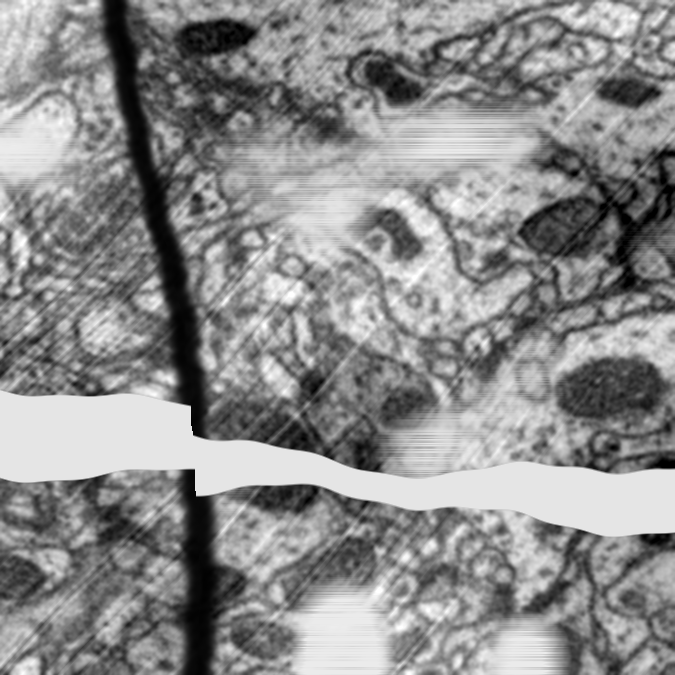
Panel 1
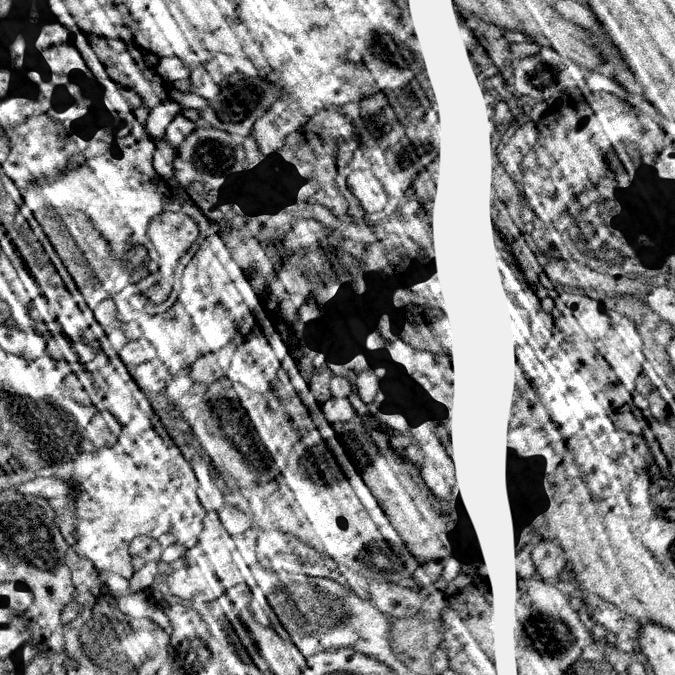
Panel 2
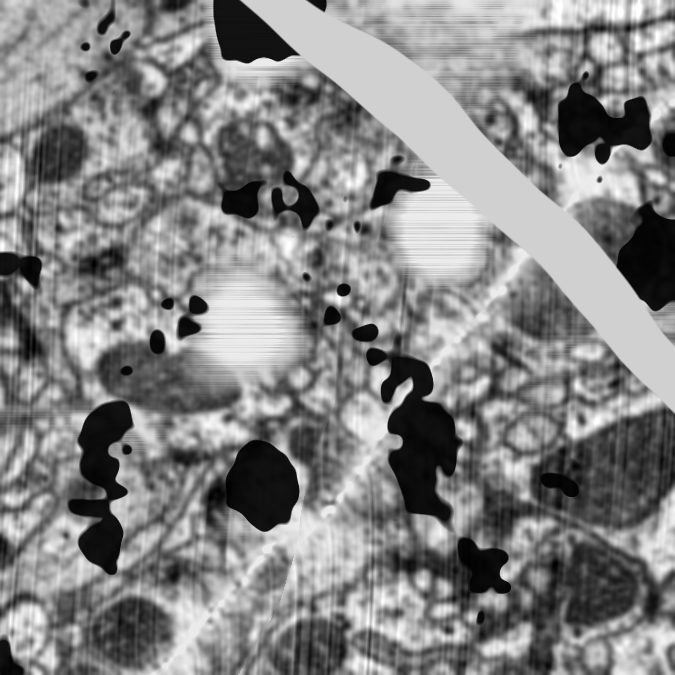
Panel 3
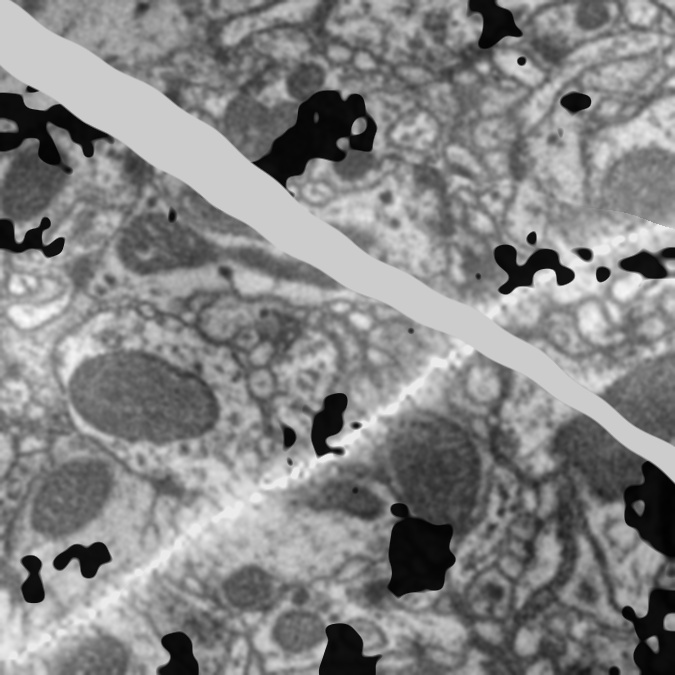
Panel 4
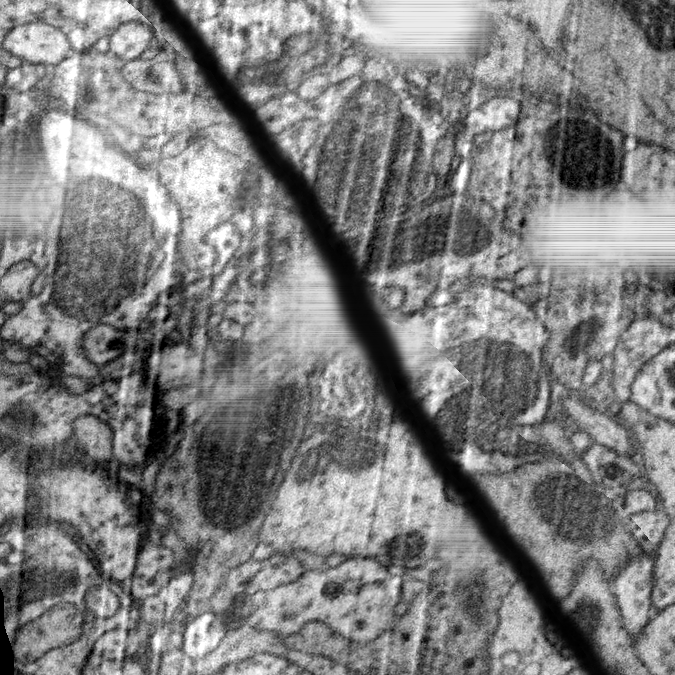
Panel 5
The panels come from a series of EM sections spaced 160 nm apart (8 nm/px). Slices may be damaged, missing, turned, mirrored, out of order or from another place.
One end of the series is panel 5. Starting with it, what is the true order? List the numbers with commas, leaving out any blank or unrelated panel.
5, 4, 3, 2, 1

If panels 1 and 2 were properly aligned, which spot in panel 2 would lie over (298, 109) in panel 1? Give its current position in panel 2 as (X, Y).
(339, 133)

